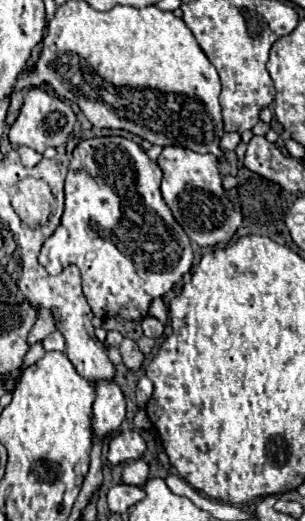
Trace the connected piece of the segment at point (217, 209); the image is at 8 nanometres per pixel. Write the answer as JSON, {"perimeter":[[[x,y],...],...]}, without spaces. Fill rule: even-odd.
{"perimeter":[[[164,147],[158,157],[158,165],[164,173],[160,185],[162,197],[170,207],[174,219],[190,237],[190,241],[200,247],[214,247],[220,243],[228,243],[234,237],[236,229],[240,227],[242,215],[234,209],[234,205],[228,201],[224,193],[216,155],[212,153],[202,155],[186,147]]]}

